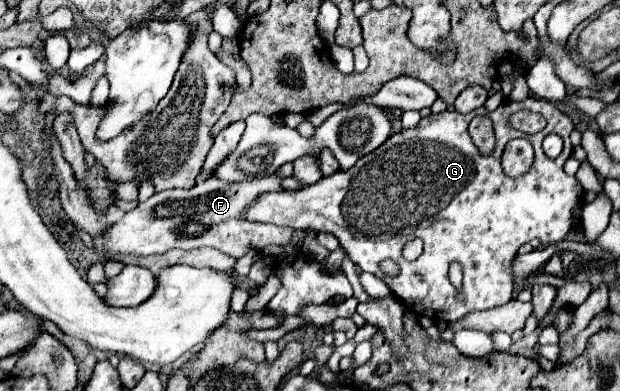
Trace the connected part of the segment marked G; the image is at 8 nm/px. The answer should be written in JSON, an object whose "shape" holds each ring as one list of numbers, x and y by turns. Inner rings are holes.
{"shape":[[528,97,520,103,502,101,502,105,492,113,488,113,484,107,474,109,466,115,456,111,442,111,438,115,424,117,414,129,406,129,392,135,388,141,384,141,384,145,380,145,366,157,360,157,360,161,356,161,356,165,348,171,336,171,328,177,322,177,318,183,296,191,282,189,276,193,262,193,244,211,244,219,258,223,272,223,300,231,312,229,316,233,320,231,332,233,340,241,348,257,360,267,360,271,368,271,378,279,382,279,390,287,390,291,404,305,408,305,410,311,414,311,416,315,428,315,434,321,454,323,470,311,500,307,512,299,510,263,516,257,520,245,532,239,542,239,544,243,558,243,572,229,574,209,582,201,584,193,580,181,564,173,564,163,572,155,572,145,570,145,572,129,574,129,572,121,554,103,536,97],[520,109,542,113,544,119,548,119,548,125,536,135,512,129,508,125,508,117],[476,115,490,115,490,119,494,121,496,149,492,155,486,157,478,151,478,147,472,143,472,137,468,135,468,123],[550,133,556,133,564,139,564,151,556,159,546,157,542,151,542,139],[514,137,526,137,536,151,532,167,522,177,506,177,506,173,502,171,502,151,506,143],[412,235,424,241,424,253,416,261,406,261,402,259,402,249,406,241,416,239],[386,257,394,259,400,265,400,275,386,277,378,269,378,263],[450,263,460,263,462,267,464,275,462,291,456,291,448,281]]}

